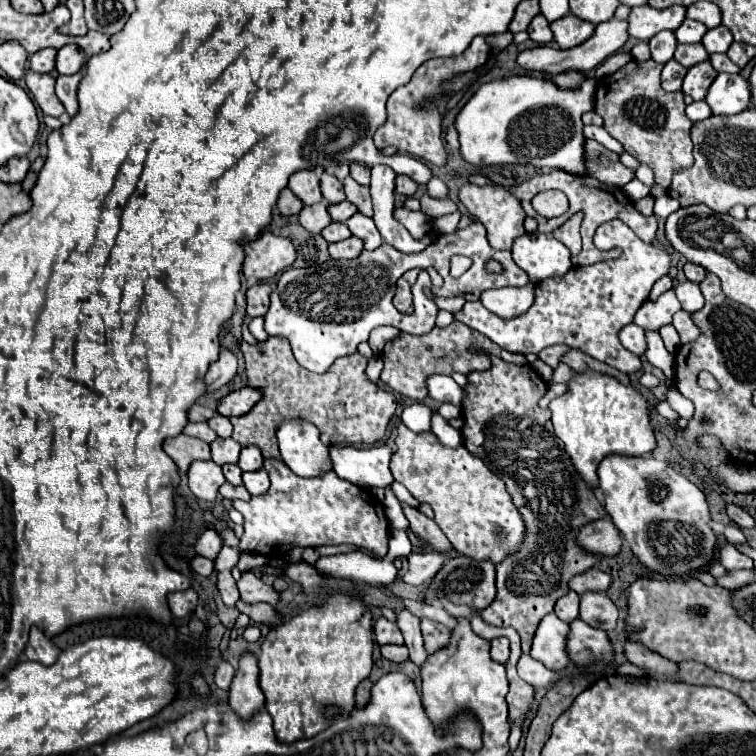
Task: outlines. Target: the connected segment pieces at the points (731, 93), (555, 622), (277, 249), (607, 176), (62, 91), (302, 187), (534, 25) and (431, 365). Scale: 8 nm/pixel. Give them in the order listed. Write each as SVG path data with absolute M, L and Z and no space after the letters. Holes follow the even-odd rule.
M719 73L705 97L713 115L735 115L751 103L751 85L741 75Z
M555 613L541 619L537 633L533 637L531 657L541 661L547 669L563 669L569 663L565 653L565 637L569 633L569 623L561 621Z
M263 231L253 241L241 243L245 259L243 259L243 275L257 281L273 279L277 273L291 267L295 261L295 247L289 239L273 235L271 231Z
M591 139L585 143L585 165L589 169L589 175L593 175L605 185L623 187L635 179L635 171L625 167L619 161L617 153L605 149L603 145Z
M83 71L73 75L73 77L57 77L57 97L61 99L61 103L65 105L65 111L69 117L73 117L77 113L77 85L83 79Z
M297 171L289 177L289 185L287 185L301 201L303 205L313 205L323 201L321 189L319 189L319 177L315 175L315 171Z
M537 15L537 17L529 23L527 33L529 33L529 39L535 41L535 43L549 43L549 41L553 41L553 33L551 33L551 29L549 29L549 23L547 23L547 19L541 17L541 15Z
M453 321L449 327L439 329L435 327L431 333L427 335L409 335L409 333L401 333L399 337L387 341L385 349L383 349L383 373L381 373L381 381L385 385L389 385L393 391L415 399L415 401L423 401L427 397L427 387L425 387L425 379L433 373L441 373L441 375L451 375L453 371L459 371L463 375L471 373L471 371L487 371L489 369L489 355L497 355L507 363L515 363L515 365L525 365L527 359L525 355L519 353L509 353L505 349L501 349L499 345L493 345L493 341L489 341L489 337L477 333L475 329L469 329L463 323ZM469 345L475 345L479 349L483 349L483 353L471 353Z

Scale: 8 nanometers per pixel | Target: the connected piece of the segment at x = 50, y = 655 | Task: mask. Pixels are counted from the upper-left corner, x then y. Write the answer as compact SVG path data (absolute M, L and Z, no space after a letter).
M33 627L31 629L31 635L29 635L29 641L27 641L27 647L25 647L25 657L31 659L31 661L39 661L43 665L51 665L57 661L61 649L51 641L47 639L41 629Z

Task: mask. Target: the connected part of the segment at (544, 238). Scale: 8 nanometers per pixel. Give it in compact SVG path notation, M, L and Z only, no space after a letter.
M525 233L513 243L513 261L527 273L531 283L539 283L553 275L565 275L573 263L569 249L553 235Z

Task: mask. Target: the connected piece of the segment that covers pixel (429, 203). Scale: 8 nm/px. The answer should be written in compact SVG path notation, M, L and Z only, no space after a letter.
M428 194L420 198L420 204L421 211L434 219L457 210L457 205L451 199L431 199Z

